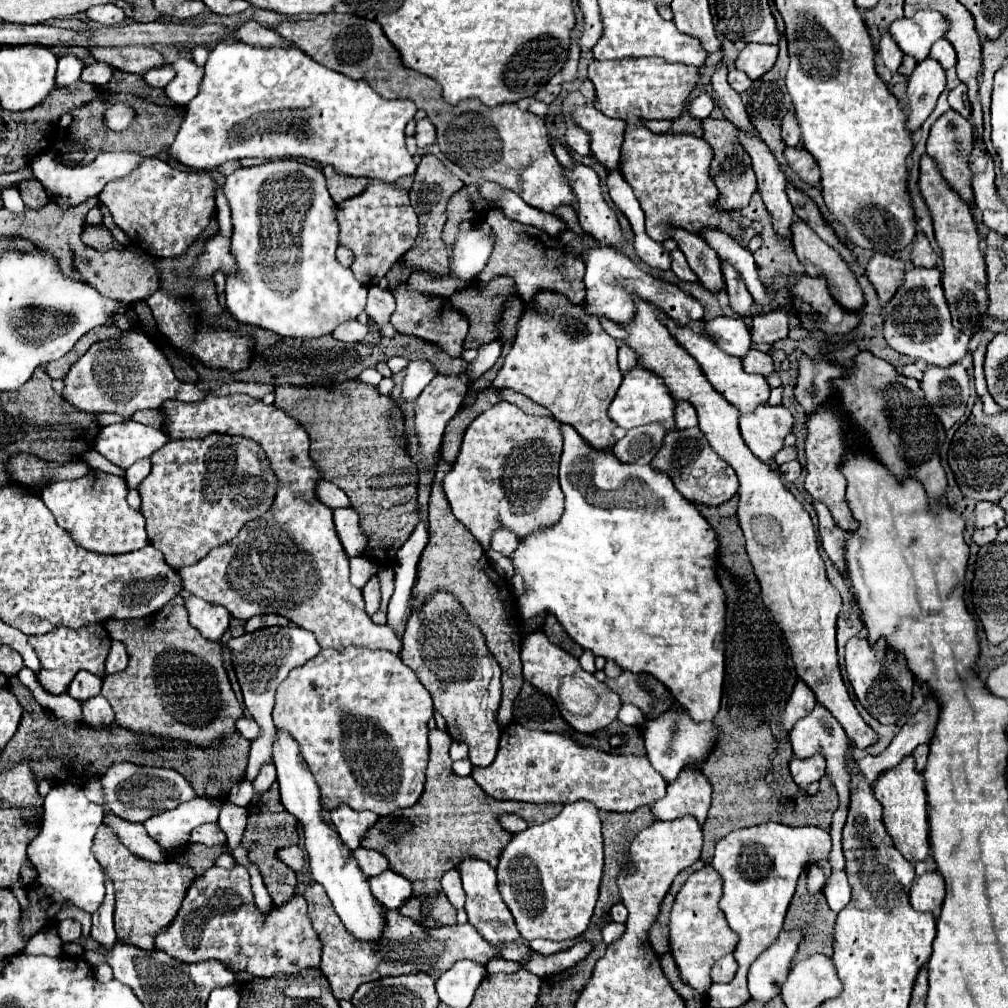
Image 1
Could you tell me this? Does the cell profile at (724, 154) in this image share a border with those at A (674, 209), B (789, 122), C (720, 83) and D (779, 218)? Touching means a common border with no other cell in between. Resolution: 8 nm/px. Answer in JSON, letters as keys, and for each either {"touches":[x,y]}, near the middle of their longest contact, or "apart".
{"A":{"touches":[712,175]},"B":"apart","C":{"touches":[732,123]},"D":{"touches":[750,158]}}

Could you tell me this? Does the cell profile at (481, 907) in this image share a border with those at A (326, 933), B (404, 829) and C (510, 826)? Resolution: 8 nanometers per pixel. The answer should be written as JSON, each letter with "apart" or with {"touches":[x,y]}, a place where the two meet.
{"A":{"touches":[486,939]},"B":{"touches":[479,859]},"C":"apart"}

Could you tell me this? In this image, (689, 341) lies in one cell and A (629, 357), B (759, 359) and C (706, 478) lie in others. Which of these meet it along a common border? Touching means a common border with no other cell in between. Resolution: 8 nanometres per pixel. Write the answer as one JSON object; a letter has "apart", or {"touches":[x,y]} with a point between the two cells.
{"A":"apart","B":{"touches":[751,373]},"C":"apart"}

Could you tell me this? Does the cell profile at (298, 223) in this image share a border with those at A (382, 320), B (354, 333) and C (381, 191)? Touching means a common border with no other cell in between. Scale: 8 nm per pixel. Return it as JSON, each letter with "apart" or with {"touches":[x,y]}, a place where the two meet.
{"A":{"touches":[366,298]},"B":{"touches":[342,323]},"C":{"touches":[338,225]}}

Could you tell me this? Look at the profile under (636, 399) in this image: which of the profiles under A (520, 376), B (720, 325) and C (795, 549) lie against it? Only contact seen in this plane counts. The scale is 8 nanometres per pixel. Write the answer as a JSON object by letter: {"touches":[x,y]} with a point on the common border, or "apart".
{"A":{"touches":[611,402]},"B":"apart","C":{"touches":[661,379]}}

